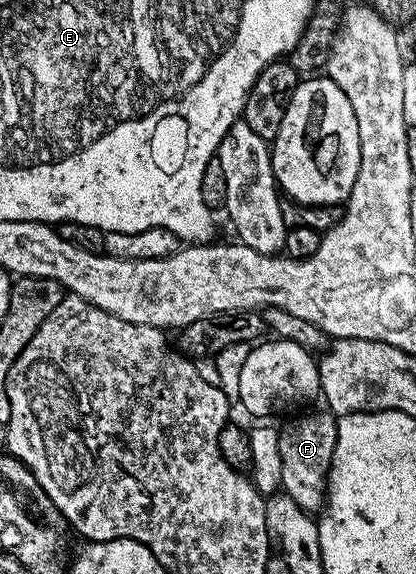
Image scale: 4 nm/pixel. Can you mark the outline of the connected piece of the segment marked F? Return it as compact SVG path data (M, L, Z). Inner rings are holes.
M328 411L305 413L285 426L280 426L277 438L279 460L283 462L281 489L284 496L295 499L295 503L299 503L299 507L303 507L306 513L316 514L325 503L329 469L333 466L337 442L337 417Z

